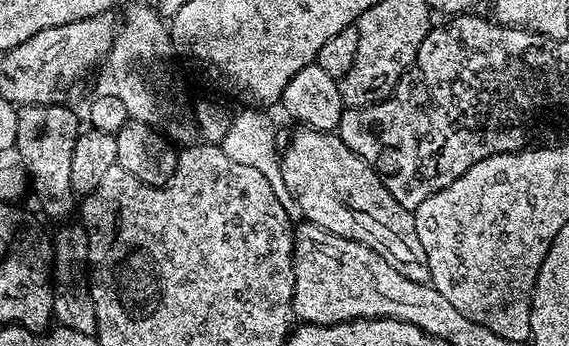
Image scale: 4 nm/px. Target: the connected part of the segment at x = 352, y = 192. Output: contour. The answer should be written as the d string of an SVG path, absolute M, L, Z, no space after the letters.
M301 126L289 138L289 147L280 155L284 183L295 196L300 217L322 226L335 236L355 240L377 250L396 264L407 280L429 282L427 256L419 244L412 213L387 192L383 180L373 169L351 152L335 132Z

